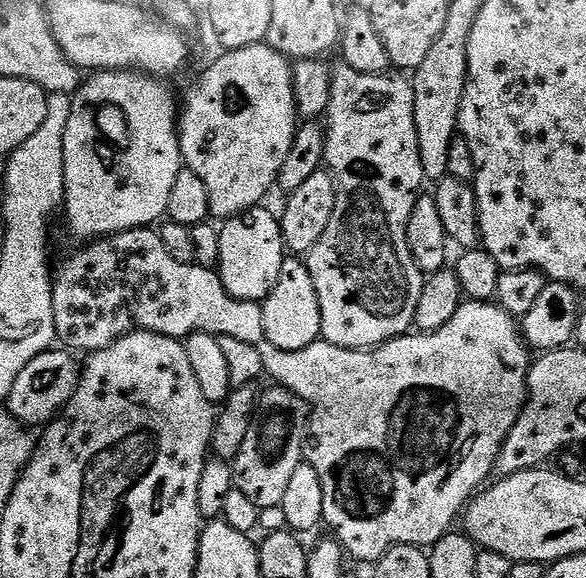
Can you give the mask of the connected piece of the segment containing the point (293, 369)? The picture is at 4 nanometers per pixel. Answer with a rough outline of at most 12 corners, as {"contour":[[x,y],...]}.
{"contour":[[153,227],[53,273],[56,334],[237,338],[310,408],[345,555],[429,549],[495,475],[532,352],[497,303],[379,348],[266,340]]}

